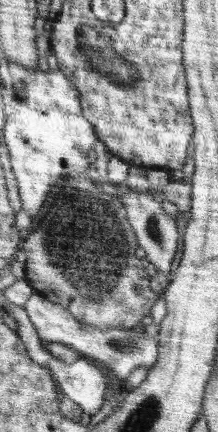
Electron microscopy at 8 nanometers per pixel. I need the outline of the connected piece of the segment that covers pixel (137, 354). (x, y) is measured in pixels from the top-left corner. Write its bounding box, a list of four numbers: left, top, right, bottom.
[23,292,159,387]

